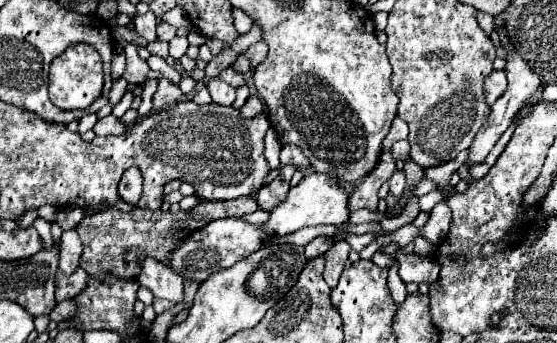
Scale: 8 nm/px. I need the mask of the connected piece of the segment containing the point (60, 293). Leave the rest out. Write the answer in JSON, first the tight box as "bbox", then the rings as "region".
{"bbox":[55,267,87,303],"region":[[[77,267],[71,275],[63,275],[58,270],[55,277],[55,299],[57,299],[57,303],[61,303],[65,299],[73,299],[77,293],[83,291],[85,283],[87,283],[87,273],[81,267]]]}

